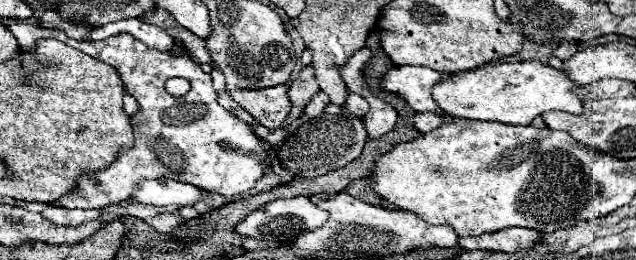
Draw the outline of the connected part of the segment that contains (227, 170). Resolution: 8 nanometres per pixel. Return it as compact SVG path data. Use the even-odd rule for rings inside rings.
M16 23L16 33L22 33L22 45L32 45L36 39L40 37L54 37L60 39L108 65L112 65L118 73L120 79L126 85L126 91L138 101L138 111L130 117L130 123L134 127L134 145L130 149L120 149L118 159L106 167L106 169L98 169L94 175L80 175L76 189L70 191L70 195L60 197L58 201L54 201L56 207L68 207L68 209L104 209L108 205L126 201L136 185L136 181L140 181L142 177L148 179L160 179L160 177L168 177L168 179L176 179L182 183L192 183L204 191L212 191L212 193L220 193L226 197L232 195L244 195L246 191L250 191L254 187L254 183L264 175L264 161L268 161L268 149L260 143L260 139L252 133L250 125L246 125L244 121L240 121L238 117L230 115L222 105L218 105L216 101L216 91L212 87L212 79L208 73L204 73L200 69L200 65L196 61L192 61L192 57L182 55L182 57L174 57L166 51L156 51L146 47L142 41L136 41L136 37L132 35L114 35L110 39L104 41L74 41L70 37L66 37L64 31L54 31L54 29L44 29L44 27L36 27L34 23ZM170 77L184 77L190 81L190 91L186 97L172 97L166 89L164 83Z

